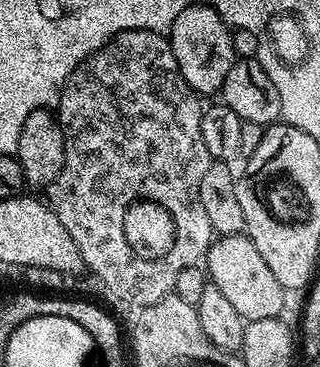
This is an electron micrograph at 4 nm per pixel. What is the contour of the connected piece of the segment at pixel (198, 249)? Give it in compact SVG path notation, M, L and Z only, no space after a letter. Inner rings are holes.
M126 30L113 35L96 54L90 54L74 70L59 92L57 121L65 136L65 164L61 168L61 176L57 176L57 180L49 187L50 208L57 220L65 224L69 236L73 236L83 257L84 267L95 273L96 280L113 297L120 298L123 302L132 302L135 308L157 304L157 300L172 293L177 272L181 272L181 268L200 265L206 259L207 250L213 241L209 216L205 216L205 208L201 205L201 180L205 180L205 172L209 172L213 159L201 136L201 116L205 106L199 102L202 102L200 95L189 88L189 84L185 84L185 76L181 76L181 68L177 68L177 56L173 56L170 41L163 34L154 34L148 30Z

